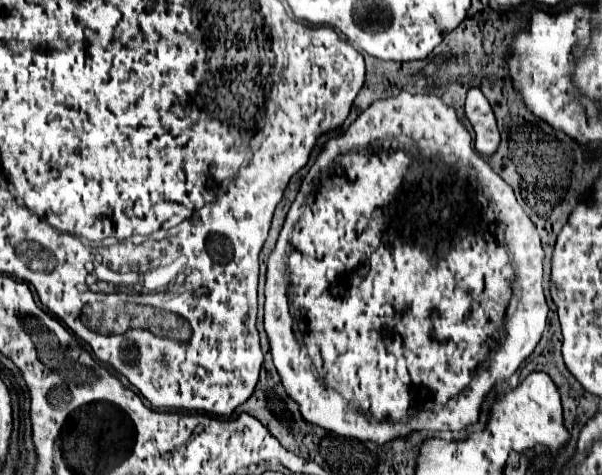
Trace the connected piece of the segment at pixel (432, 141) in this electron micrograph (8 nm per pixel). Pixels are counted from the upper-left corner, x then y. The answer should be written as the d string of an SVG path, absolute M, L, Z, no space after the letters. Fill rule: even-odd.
M407 91L399 93L397 97L387 97L387 99L377 99L373 101L365 111L361 111L361 115L347 127L347 131L343 133L337 133L335 137L331 137L321 153L317 155L315 163L311 165L309 173L305 175L305 181L301 183L301 189L297 193L297 199L295 203L291 205L289 211L297 211L295 217L287 217L287 225L293 223L293 229L287 237L287 227L283 227L279 239L277 239L277 245L275 249L271 251L269 255L269 261L267 261L267 281L265 281L265 319L263 319L263 325L265 325L265 333L267 333L267 339L269 339L269 345L271 345L271 355L273 355L273 363L275 363L275 369L281 377L281 385L285 387L285 393L289 399L293 399L297 405L299 405L299 411L303 415L303 419L311 425L319 425L319 427L325 427L329 431L335 431L339 433L341 437L353 437L353 439L359 439L359 441L373 441L377 445L383 445L383 443L389 443L391 439L395 437L407 437L411 435L413 431L461 431L461 429L467 429L469 425L477 423L479 421L479 415L481 415L481 405L485 401L485 397L489 395L489 391L495 387L497 381L507 381L517 369L519 365L535 351L535 347L539 345L541 341L541 335L547 327L547 313L549 313L549 305L547 305L547 299L545 299L545 293L543 293L543 247L541 247L541 241L535 225L531 223L531 219L525 215L523 207L517 203L517 197L511 189L511 185L507 181L503 181L495 171L493 167L489 167L481 155L475 151L473 147L473 141L471 141L471 135L469 131L463 127L463 123L459 121L455 109L451 105L447 105L445 101L441 101L437 95L411 95ZM477 159L477 161L473 161ZM513 293L519 295L519 305L517 305L517 311L513 313L513 317L509 319L507 323L507 335L503 335L503 329L505 329L505 321L507 321L507 307L509 307L509 301L513 297ZM299 345L305 347L307 351L307 357L299 357ZM327 375L329 375L329 385L331 389L335 391L329 391L329 387L325 387L325 383L321 381L327 381ZM373 435L373 437L371 437Z

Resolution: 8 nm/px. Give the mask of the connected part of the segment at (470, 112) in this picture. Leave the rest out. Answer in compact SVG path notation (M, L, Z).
M471 87L467 91L467 101L465 101L465 117L475 129L475 147L479 153L493 153L499 143L499 131L495 123L495 115L491 111L489 101L485 95L477 89Z

